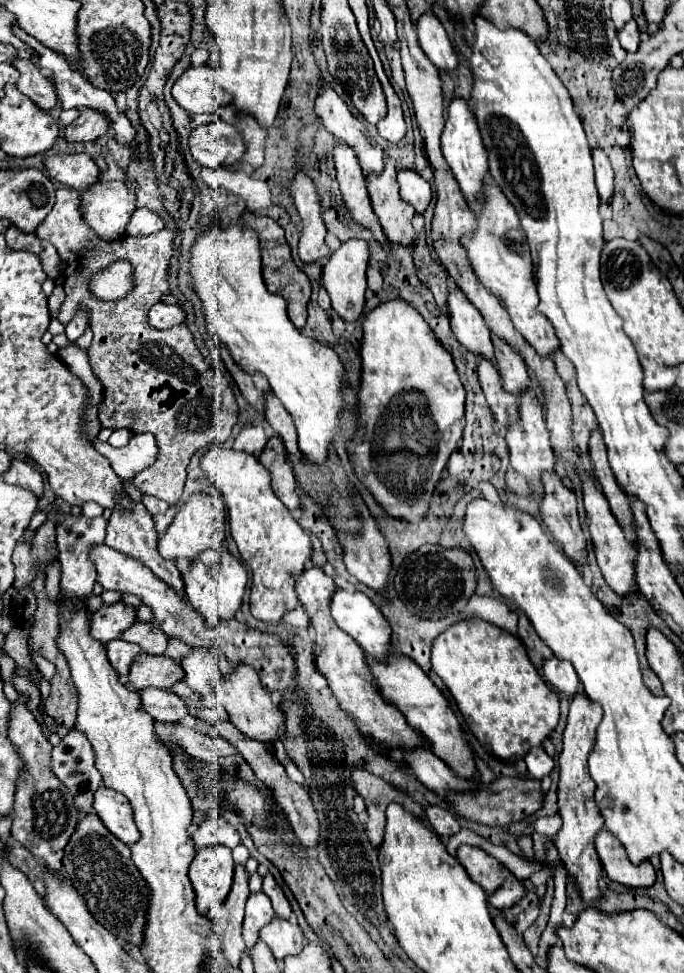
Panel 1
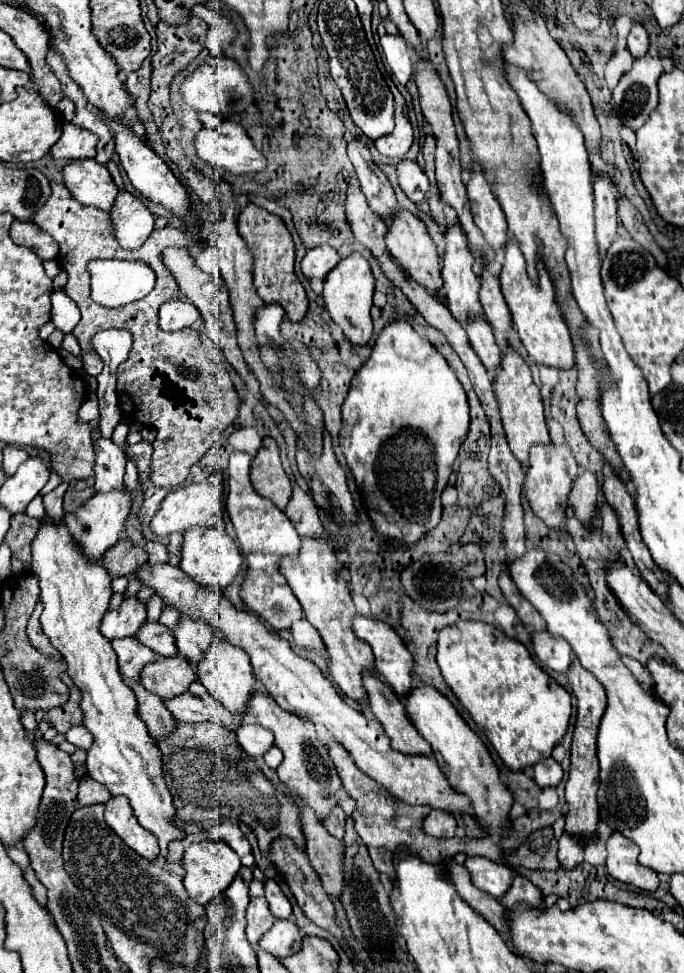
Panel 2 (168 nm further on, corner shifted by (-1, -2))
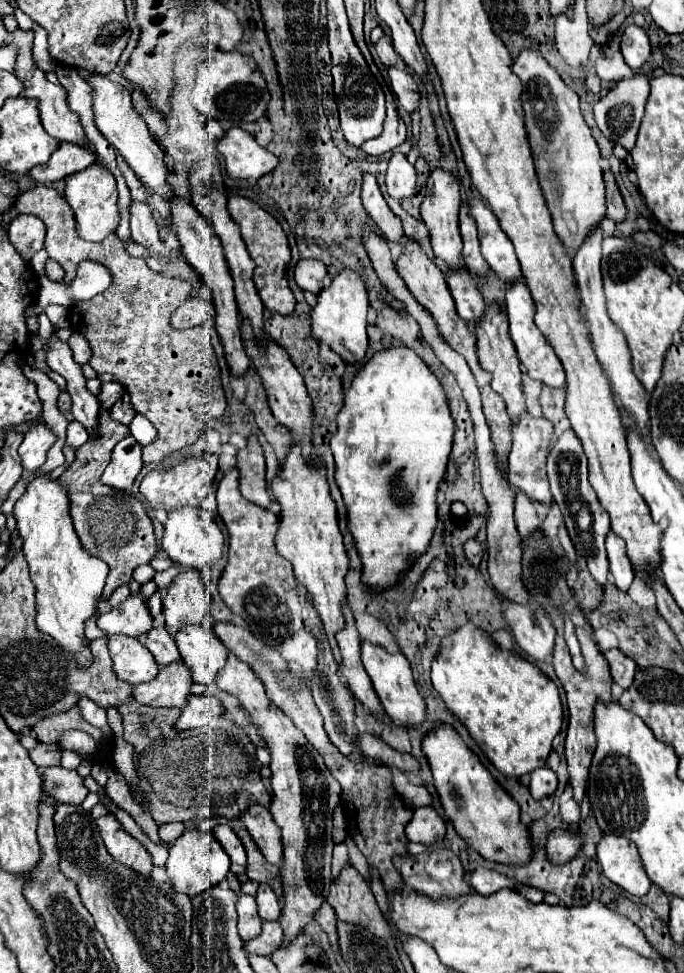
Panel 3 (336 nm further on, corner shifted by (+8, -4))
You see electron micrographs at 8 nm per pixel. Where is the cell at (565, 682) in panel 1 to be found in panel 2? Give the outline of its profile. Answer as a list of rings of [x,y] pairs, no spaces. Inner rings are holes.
[[[544,631],[532,635],[532,645],[540,665],[556,673],[568,673],[574,661],[574,653],[566,641],[560,641],[558,637],[552,637],[548,631]]]

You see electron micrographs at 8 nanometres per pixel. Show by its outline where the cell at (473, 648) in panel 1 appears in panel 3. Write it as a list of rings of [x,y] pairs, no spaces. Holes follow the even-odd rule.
[[[463,625],[443,637],[431,665],[431,681],[447,709],[467,727],[471,739],[505,777],[519,779],[531,773],[531,795],[541,801],[557,789],[557,775],[543,767],[551,753],[551,741],[563,723],[563,707],[555,683],[519,655],[499,649],[487,633],[475,625]]]

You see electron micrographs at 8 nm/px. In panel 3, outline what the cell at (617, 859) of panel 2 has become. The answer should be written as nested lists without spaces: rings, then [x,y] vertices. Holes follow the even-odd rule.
[[[603,835],[597,845],[597,861],[605,877],[627,893],[641,897],[649,891],[651,881],[643,871],[643,863],[633,841],[619,835]]]

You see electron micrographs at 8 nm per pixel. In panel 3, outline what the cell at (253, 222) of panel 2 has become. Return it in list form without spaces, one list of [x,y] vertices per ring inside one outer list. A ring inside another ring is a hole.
[[[231,195],[227,201],[227,209],[229,209],[231,217],[235,219],[235,223],[241,227],[241,235],[247,245],[247,251],[249,251],[251,259],[255,261],[253,281],[255,281],[255,287],[257,287],[257,293],[259,293],[263,305],[273,313],[289,315],[295,307],[295,297],[289,289],[287,277],[285,277],[287,265],[291,261],[291,251],[289,251],[289,241],[287,241],[283,227],[277,223],[277,219],[273,215],[269,215],[265,209],[261,209],[255,201],[241,197],[241,195]]]

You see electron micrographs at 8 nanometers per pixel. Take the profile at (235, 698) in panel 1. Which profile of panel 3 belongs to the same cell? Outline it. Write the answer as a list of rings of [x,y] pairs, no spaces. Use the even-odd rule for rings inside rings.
[[[187,625],[175,633],[175,641],[181,653],[181,661],[193,673],[193,681],[211,685],[217,673],[225,667],[227,647],[217,635],[203,625]]]

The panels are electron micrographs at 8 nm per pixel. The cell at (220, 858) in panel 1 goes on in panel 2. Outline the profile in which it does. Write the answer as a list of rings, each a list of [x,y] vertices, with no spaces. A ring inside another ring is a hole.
[[[210,839],[200,841],[200,843],[192,843],[184,851],[182,863],[184,863],[184,869],[186,869],[184,887],[186,887],[188,895],[192,897],[192,901],[196,901],[204,907],[210,901],[214,901],[214,897],[218,893],[228,889],[228,885],[232,883],[236,871],[240,869],[240,857],[236,853],[232,853],[232,849],[228,845],[224,845],[224,841],[210,841]]]

